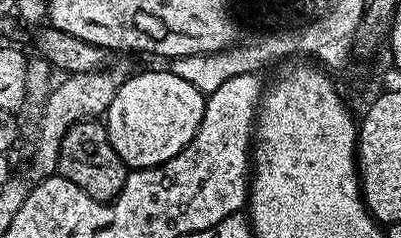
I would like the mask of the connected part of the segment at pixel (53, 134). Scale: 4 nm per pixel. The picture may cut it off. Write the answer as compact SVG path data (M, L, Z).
M111 68L86 74L65 75L64 81L53 90L44 106L44 114L40 120L40 138L36 144L36 154L32 158L32 168L37 172L37 177L50 176L57 171L60 147L73 126L81 124L83 120L103 117L107 113L110 102L114 102L114 94L118 94L120 85L126 79L125 73Z

